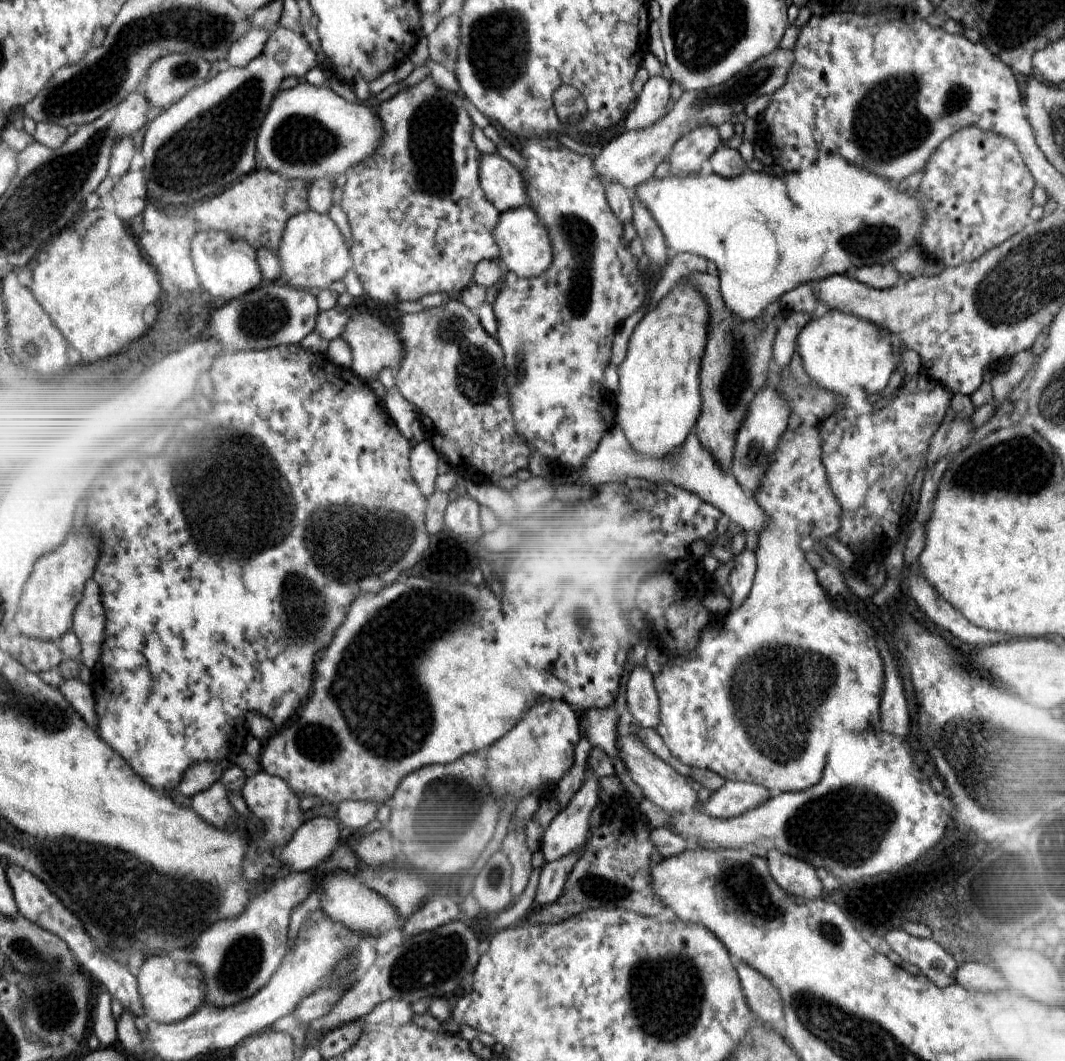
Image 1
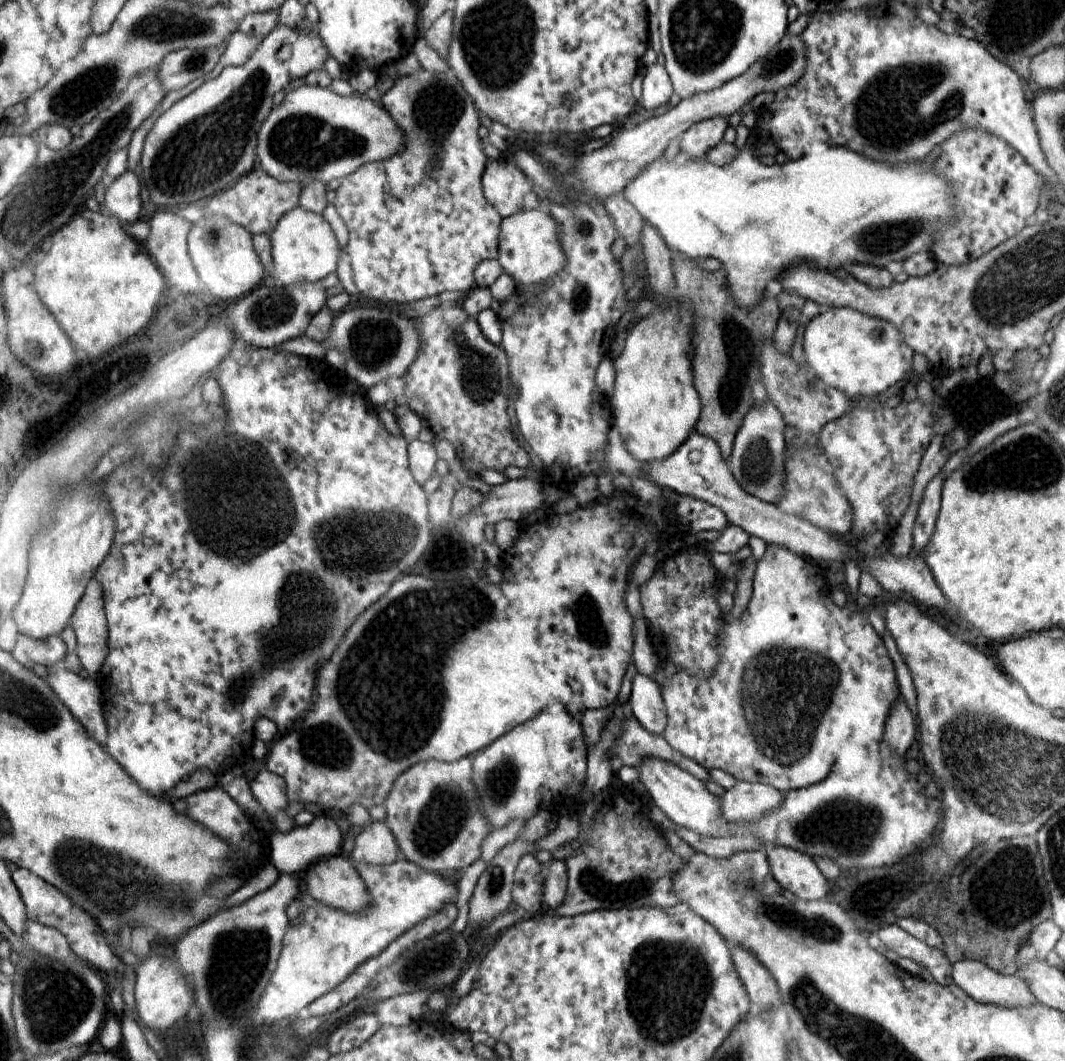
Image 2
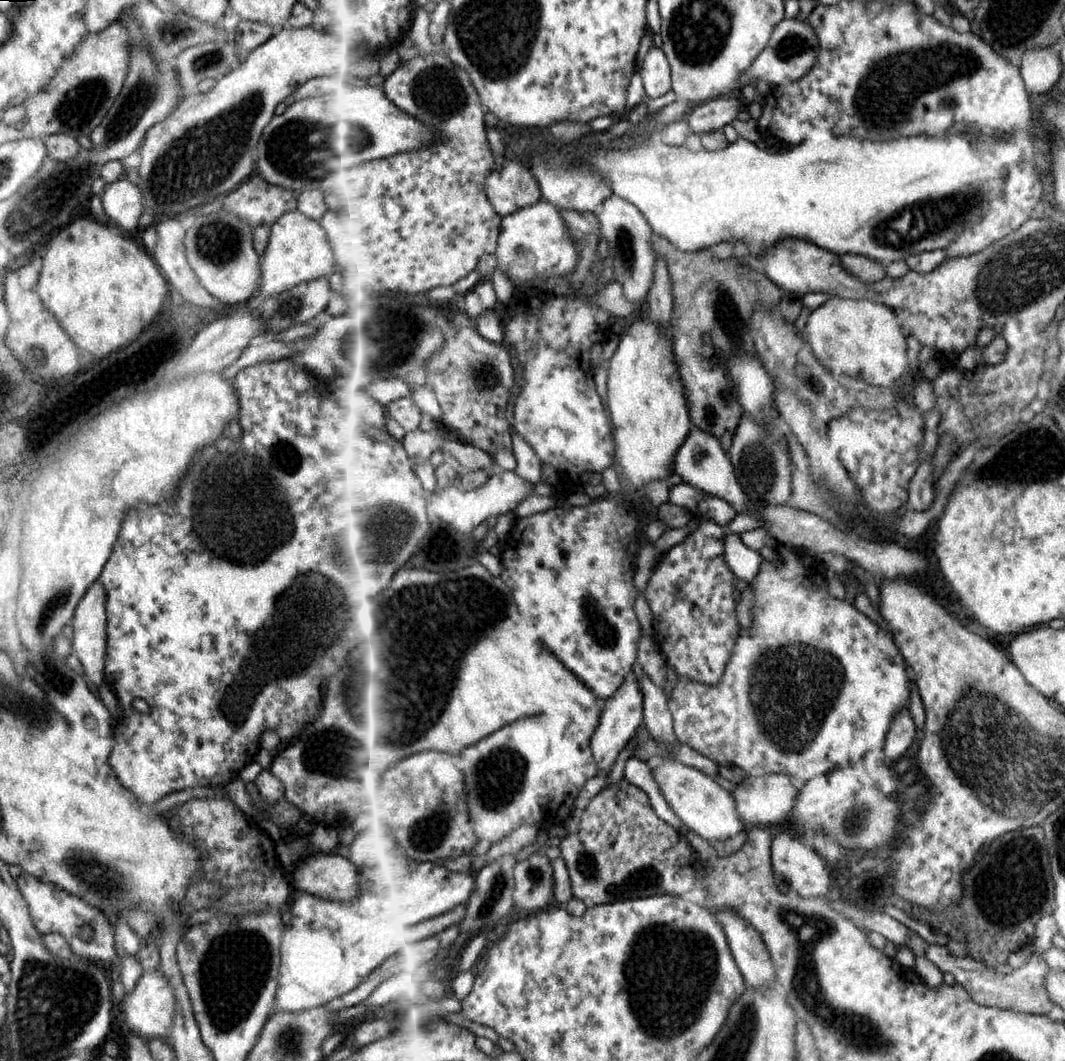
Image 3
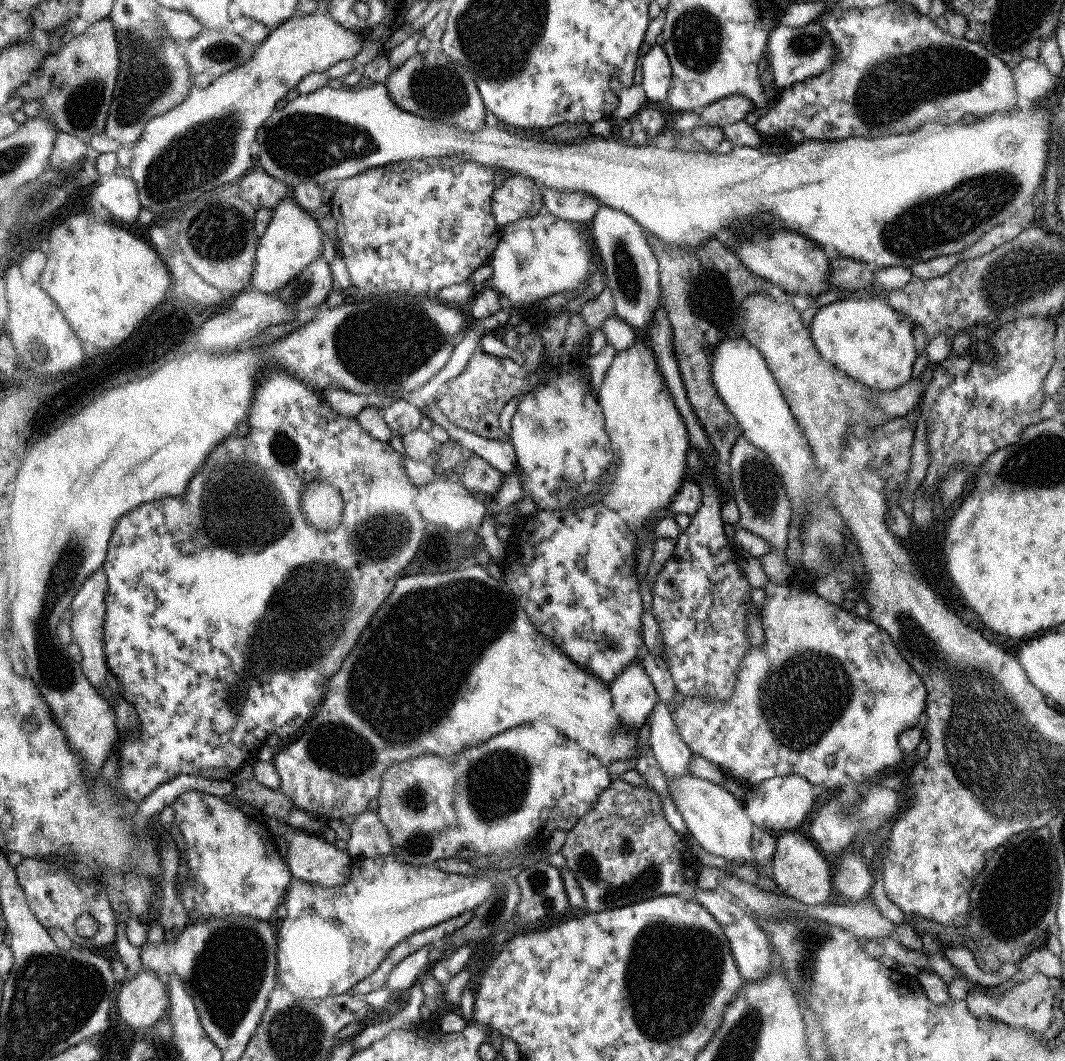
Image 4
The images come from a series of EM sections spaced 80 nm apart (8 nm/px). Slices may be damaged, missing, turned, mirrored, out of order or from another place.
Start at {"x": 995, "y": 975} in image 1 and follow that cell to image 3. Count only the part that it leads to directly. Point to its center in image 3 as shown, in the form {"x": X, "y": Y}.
{"x": 1024, "y": 990}

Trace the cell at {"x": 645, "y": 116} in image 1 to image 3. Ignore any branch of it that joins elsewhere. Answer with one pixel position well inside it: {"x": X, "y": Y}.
{"x": 656, "y": 75}

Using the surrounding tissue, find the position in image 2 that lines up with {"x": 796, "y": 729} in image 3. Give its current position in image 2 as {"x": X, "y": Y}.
{"x": 796, "y": 735}

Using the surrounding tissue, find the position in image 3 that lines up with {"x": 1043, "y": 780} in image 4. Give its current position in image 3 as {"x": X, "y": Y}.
{"x": 1043, "y": 774}

